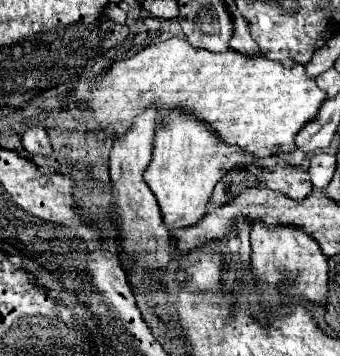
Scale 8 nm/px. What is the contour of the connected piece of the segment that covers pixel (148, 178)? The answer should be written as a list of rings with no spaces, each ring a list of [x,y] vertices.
[[[183,108],[167,110],[165,120],[155,128],[153,160],[145,172],[145,182],[159,202],[167,228],[185,228],[197,224],[205,216],[205,204],[211,198],[213,188],[221,176],[233,166],[251,162],[255,162],[255,156],[243,152],[243,148],[225,144],[219,134],[213,132],[213,128],[207,122],[199,120],[193,112],[187,112]]]

